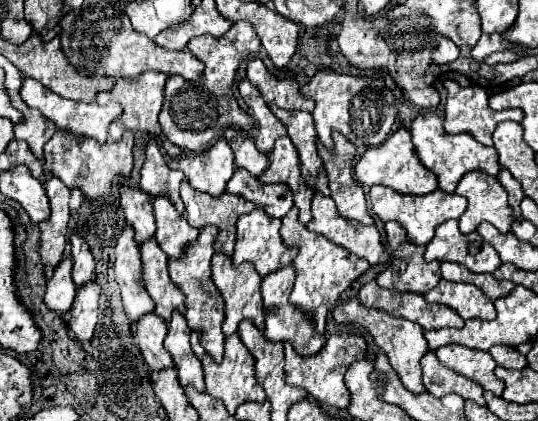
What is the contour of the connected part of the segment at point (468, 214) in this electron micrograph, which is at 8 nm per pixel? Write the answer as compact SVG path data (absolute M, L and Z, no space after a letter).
M467 172L455 192L459 196L465 196L469 202L467 210L459 218L459 230L463 230L465 234L475 232L481 222L493 224L499 232L509 232L517 222L507 202L505 188L497 182L497 178L485 172Z

